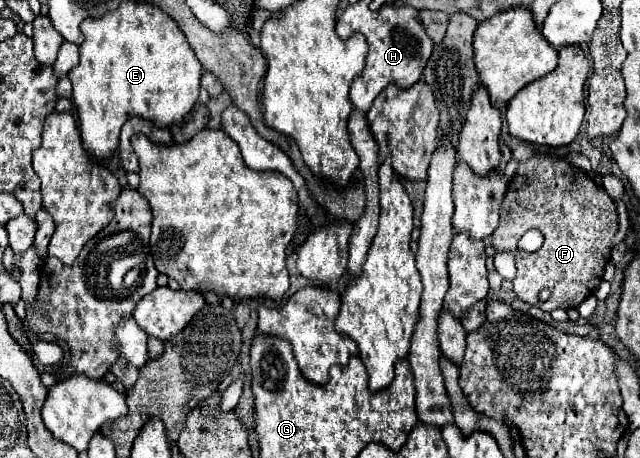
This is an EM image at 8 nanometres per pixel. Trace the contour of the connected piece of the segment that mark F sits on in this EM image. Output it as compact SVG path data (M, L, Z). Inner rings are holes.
M534 155L520 161L518 173L502 201L500 225L492 235L496 251L516 251L520 237L528 229L538 229L544 235L544 245L536 253L516 253L516 295L542 311L578 307L602 281L606 257L610 257L612 249L610 241L618 231L614 201L566 159ZM542 289L550 289L546 301L540 301Z

